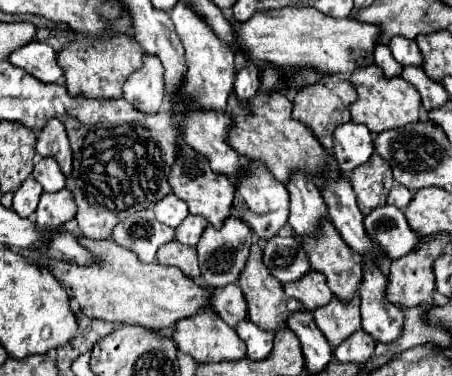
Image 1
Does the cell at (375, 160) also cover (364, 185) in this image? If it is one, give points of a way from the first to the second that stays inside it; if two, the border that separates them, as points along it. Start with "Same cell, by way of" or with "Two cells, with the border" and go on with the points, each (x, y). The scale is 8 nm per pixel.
Same cell, by way of (366, 183)

